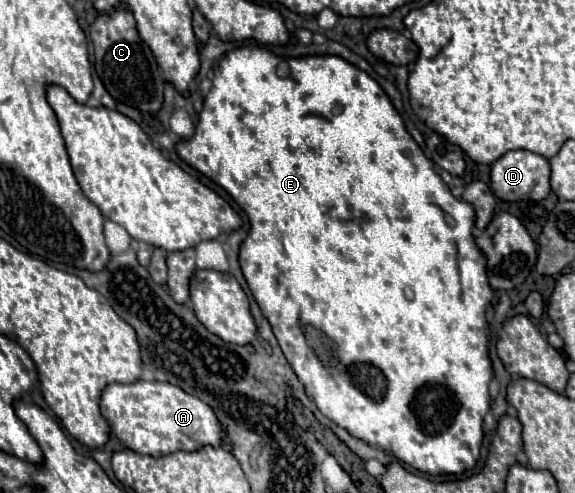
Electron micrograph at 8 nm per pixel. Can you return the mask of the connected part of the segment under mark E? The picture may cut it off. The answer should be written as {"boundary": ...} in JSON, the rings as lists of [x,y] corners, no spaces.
{"boundary":[[[259,45],[229,51],[215,67],[213,87],[203,101],[195,133],[177,143],[177,155],[193,169],[221,185],[249,217],[249,233],[239,249],[239,263],[247,285],[305,391],[313,397],[319,411],[353,437],[379,445],[399,461],[417,471],[443,475],[463,473],[479,459],[483,441],[483,415],[489,411],[489,381],[493,377],[485,337],[485,305],[493,291],[487,283],[485,255],[477,249],[471,229],[475,211],[469,203],[451,195],[435,165],[407,133],[401,115],[391,105],[385,91],[365,71],[357,69],[339,55],[279,57]]]}

